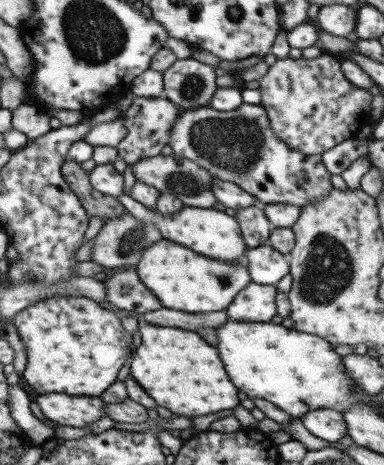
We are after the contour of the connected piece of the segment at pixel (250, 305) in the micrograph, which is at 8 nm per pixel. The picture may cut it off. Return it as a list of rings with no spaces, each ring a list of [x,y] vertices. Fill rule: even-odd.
[[[249,283],[242,288],[226,308],[228,320],[246,322],[268,322],[276,314],[274,295],[276,288]]]

